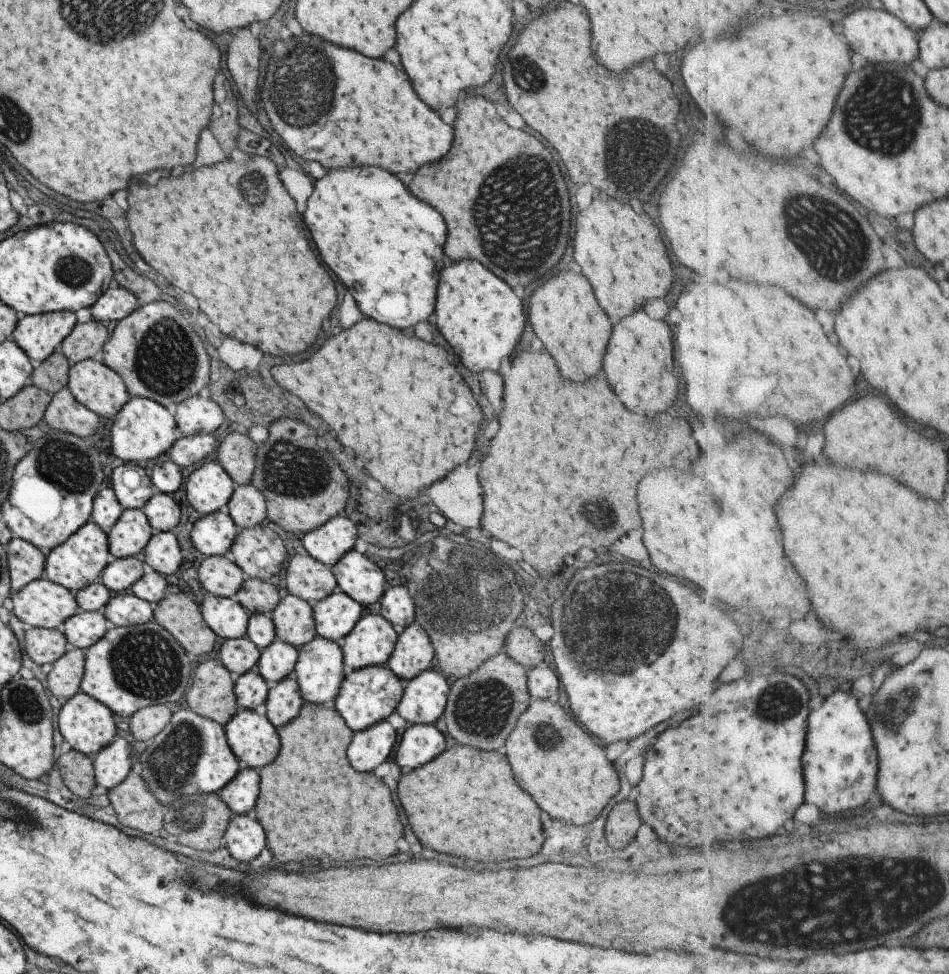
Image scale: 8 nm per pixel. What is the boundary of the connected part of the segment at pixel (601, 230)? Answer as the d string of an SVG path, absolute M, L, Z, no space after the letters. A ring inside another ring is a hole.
M594 200L592 206L588 210L582 210L576 218L574 258L580 264L582 274L592 284L598 304L604 308L604 312L610 318L616 318L616 322L620 316L626 316L626 314L642 308L640 304L646 304L654 298L664 298L672 290L674 272L670 266L670 258L666 254L662 236L658 236L658 234L660 234L660 230L654 226L654 222L648 216L636 214L630 204L622 204L618 200L608 200L608 202Z

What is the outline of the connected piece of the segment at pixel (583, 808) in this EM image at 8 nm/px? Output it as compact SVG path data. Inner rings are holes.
M532 700L505 747L516 782L554 820L575 826L591 824L620 791L617 764L608 761L602 746L584 732L560 704Z

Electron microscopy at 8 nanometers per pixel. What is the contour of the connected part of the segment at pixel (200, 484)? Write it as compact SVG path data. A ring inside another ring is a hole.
M216 461L204 463L186 480L186 498L194 510L206 515L228 503L235 483Z

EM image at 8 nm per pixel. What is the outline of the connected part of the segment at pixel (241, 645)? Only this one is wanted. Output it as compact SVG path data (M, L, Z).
M247 635L220 644L220 662L229 672L242 675L258 665L260 650Z

